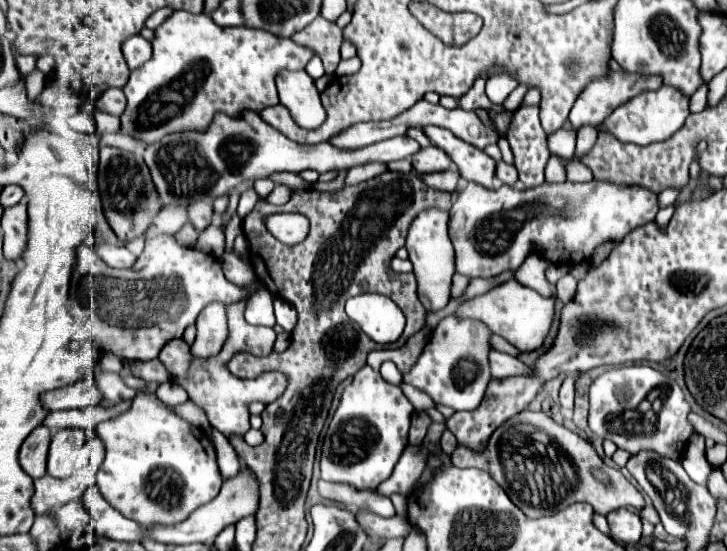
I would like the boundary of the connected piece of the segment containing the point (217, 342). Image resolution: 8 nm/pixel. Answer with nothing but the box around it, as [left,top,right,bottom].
[192,303,228,357]

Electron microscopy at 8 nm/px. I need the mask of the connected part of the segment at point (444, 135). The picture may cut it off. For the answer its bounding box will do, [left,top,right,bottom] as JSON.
[424,127,496,189]

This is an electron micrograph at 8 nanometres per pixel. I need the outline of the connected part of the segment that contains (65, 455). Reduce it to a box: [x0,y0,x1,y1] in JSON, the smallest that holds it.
[48,429,86,477]

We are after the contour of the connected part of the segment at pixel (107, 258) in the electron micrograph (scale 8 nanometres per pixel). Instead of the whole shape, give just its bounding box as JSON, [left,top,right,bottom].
[96,243,136,269]

